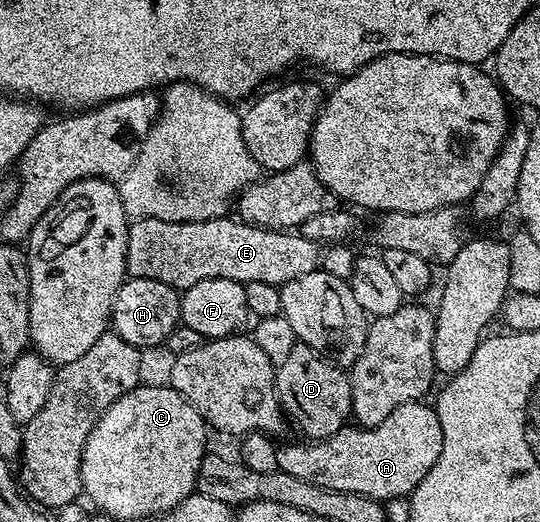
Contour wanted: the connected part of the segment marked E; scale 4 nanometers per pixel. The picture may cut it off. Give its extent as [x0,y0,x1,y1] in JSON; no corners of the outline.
[127,216,323,290]

